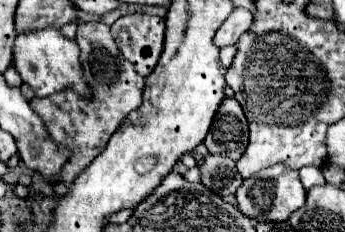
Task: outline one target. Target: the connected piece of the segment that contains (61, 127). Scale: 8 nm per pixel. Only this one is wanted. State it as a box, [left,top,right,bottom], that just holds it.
[31,22,145,184]

